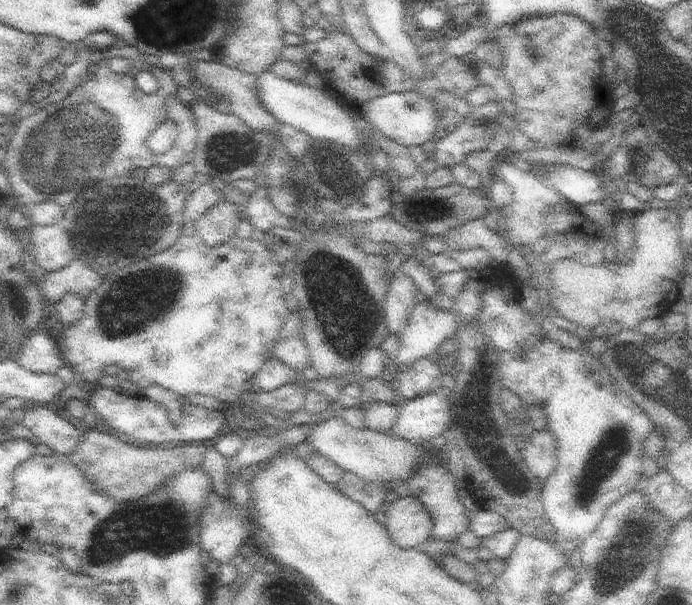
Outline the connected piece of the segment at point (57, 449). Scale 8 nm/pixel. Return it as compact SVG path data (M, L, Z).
M27 406L21 424L33 432L35 442L49 446L53 454L61 456L71 456L83 436L83 430L61 420L49 406Z

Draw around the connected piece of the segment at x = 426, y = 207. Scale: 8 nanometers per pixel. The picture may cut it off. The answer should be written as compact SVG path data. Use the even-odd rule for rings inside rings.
M453 182L451 186L445 186L445 188L435 188L435 190L423 188L423 190L415 192L413 196L399 200L397 204L391 206L389 216L405 228L423 230L429 236L443 236L449 230L463 226L465 222L473 222L473 220L483 218L489 212L487 208L489 210L493 208L493 202L489 196L483 196L479 190L469 190L469 188Z

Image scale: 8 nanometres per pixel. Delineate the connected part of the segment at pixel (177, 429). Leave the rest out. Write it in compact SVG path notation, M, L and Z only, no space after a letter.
M99 386L89 400L89 410L97 410L101 414L101 420L105 420L105 424L101 428L105 428L109 432L109 428L121 430L123 434L129 434L133 440L137 440L137 444L143 446L169 446L169 444L193 444L193 442L203 442L203 440L211 440L217 436L217 432L221 432L227 412L219 412L219 410L207 410L195 404L189 404L187 400L183 400L181 406L181 420L179 424L173 424L167 418L167 410L163 404L157 402L149 402L143 394L137 396L127 396L123 392L115 394L113 388L103 388Z

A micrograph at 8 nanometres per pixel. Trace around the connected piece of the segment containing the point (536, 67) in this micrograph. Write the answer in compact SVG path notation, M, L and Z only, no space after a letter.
M559 12L549 16L533 14L513 22L511 26L501 26L493 40L499 44L499 50L503 52L501 76L513 90L513 100L511 100L515 104L513 120L517 122L517 128L537 146L537 150L555 146L567 148L571 146L573 134L581 140L587 140L591 136L589 132L593 132L613 114L611 112L613 88L609 86L607 78L601 72L601 54L597 52L599 38L595 34L595 26L591 26L591 22L585 22L585 18L571 12Z

